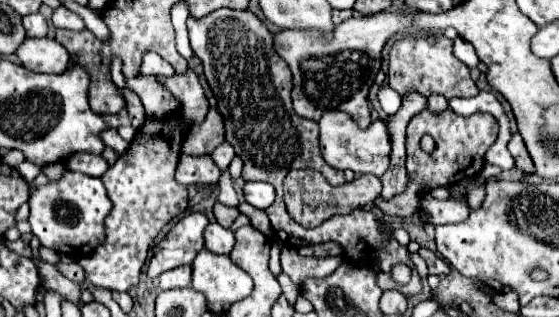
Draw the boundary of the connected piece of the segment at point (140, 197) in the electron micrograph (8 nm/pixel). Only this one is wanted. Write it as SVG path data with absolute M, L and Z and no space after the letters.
M188 68L184 74L156 76L156 80L172 92L172 96L178 100L178 108L170 118L148 118L134 136L134 148L128 148L126 154L122 154L102 176L108 198L112 200L112 210L110 216L106 216L104 242L90 256L78 260L86 272L84 280L78 284L80 290L100 286L112 292L128 292L134 288L146 262L148 248L158 232L188 208L188 188L178 184L174 174L186 130L190 126L200 126L206 120L210 102L198 74L192 68Z

